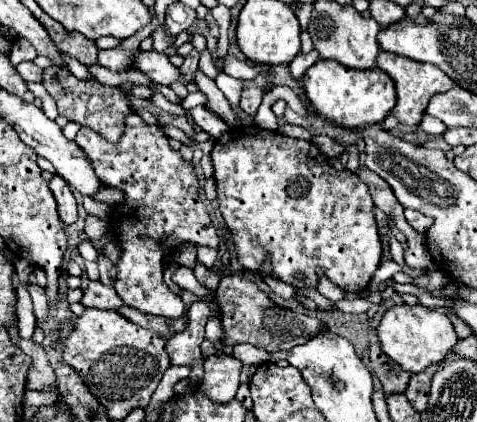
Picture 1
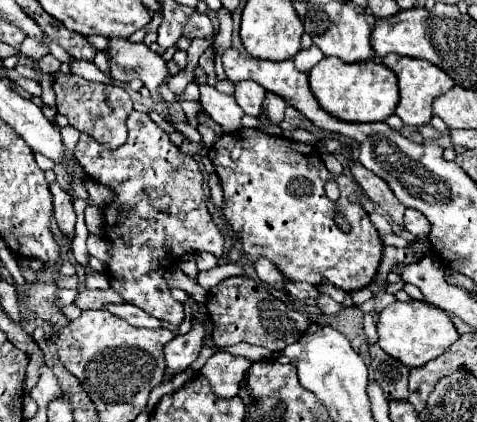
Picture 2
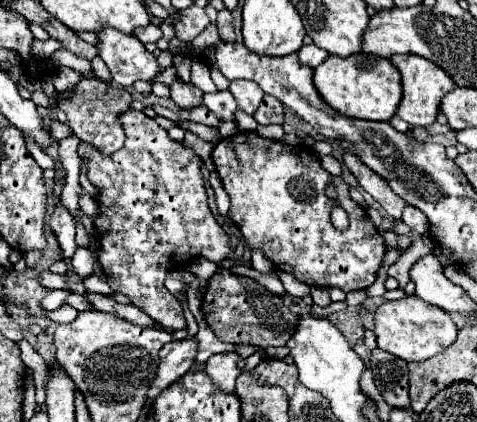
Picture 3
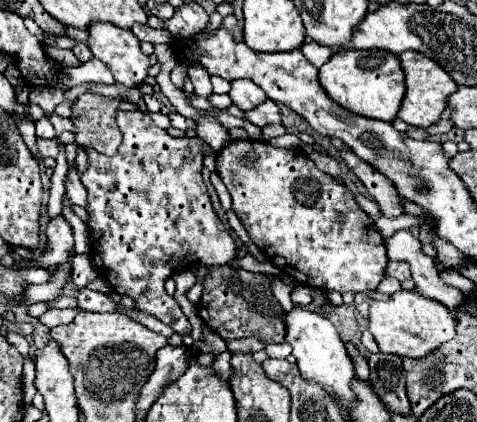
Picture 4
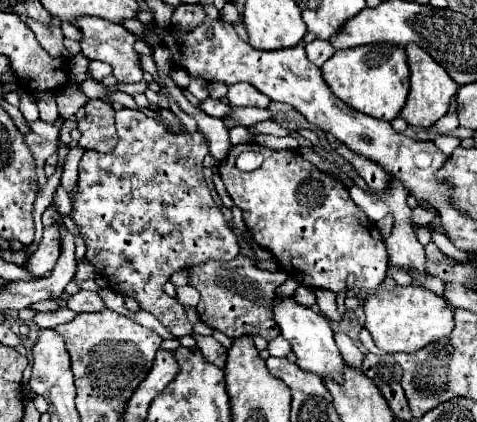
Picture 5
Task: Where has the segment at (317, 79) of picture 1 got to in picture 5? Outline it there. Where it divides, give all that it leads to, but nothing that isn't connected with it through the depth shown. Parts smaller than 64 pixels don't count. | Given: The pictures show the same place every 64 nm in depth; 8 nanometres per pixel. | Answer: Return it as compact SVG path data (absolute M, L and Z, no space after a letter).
M364 44L360 48L336 50L334 56L324 62L322 76L332 92L348 106L386 122L392 122L398 116L410 92L410 68L406 50L396 48L394 44Z

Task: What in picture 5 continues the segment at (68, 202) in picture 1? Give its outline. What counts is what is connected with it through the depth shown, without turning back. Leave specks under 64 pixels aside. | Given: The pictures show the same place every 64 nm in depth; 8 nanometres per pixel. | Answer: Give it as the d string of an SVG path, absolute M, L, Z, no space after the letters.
M48 226L44 228L44 236L38 244L38 250L30 256L26 264L26 272L32 274L34 278L42 278L54 268L58 256L60 256L60 234L58 228Z

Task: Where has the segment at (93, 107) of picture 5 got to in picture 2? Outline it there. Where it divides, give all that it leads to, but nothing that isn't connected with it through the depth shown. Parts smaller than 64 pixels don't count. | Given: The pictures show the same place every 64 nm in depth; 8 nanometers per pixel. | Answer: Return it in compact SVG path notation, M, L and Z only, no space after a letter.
M58 76L54 82L58 114L68 118L68 124L74 126L78 132L92 136L96 142L106 144L106 148L118 148L126 140L126 116L132 112L132 98L130 94L118 84L102 84L102 82L88 82L80 76Z

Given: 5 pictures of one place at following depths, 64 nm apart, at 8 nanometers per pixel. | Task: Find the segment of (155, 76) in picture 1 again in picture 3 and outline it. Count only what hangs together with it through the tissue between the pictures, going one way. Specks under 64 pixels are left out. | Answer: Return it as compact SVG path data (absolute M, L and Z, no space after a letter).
M114 28L98 32L98 56L112 72L112 80L121 87L131 87L136 80L152 82L158 74L156 58L144 50L144 44L134 34L122 34Z

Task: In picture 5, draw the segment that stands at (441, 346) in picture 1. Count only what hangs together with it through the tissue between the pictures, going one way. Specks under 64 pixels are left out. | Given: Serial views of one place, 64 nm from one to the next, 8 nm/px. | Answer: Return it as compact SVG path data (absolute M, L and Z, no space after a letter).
M416 284L394 286L392 290L374 290L364 300L364 314L364 328L370 332L376 346L390 354L420 350L426 344L448 336L454 328L452 308L448 306L448 302L442 296Z

